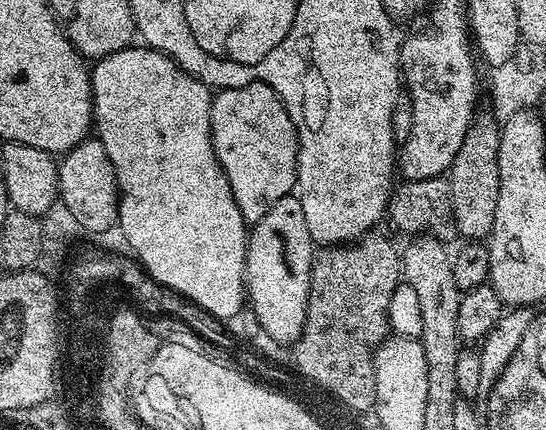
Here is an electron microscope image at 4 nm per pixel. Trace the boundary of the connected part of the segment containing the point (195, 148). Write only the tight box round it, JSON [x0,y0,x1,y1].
[90,45,249,321]

